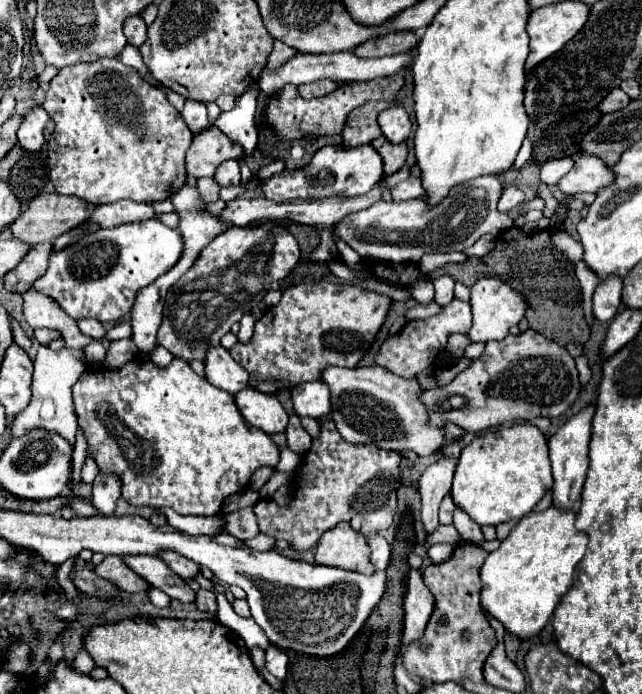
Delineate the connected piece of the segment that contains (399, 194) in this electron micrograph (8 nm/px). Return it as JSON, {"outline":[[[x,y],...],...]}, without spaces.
{"outline":[[[409,178],[405,182],[399,182],[391,190],[391,194],[393,194],[393,200],[403,202],[403,200],[411,200],[411,198],[423,196],[425,194],[425,188],[421,188],[421,178]]]}

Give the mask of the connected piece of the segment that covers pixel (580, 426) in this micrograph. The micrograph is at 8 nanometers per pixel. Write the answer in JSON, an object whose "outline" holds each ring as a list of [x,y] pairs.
{"outline":[[[593,406],[581,410],[577,416],[573,416],[567,424],[563,424],[557,434],[549,438],[549,456],[551,456],[551,468],[553,468],[553,506],[559,510],[575,510],[579,504],[579,496],[583,490],[589,458],[589,440],[591,440],[591,420],[593,420]]]}

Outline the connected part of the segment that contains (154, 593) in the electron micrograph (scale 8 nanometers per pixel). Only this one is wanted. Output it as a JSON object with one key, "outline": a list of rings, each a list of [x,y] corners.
{"outline":[[[151,588],[151,590],[149,590],[149,598],[151,598],[151,602],[153,602],[155,606],[159,606],[159,608],[167,608],[167,606],[171,604],[171,598],[169,598],[165,592],[157,590],[157,588]]]}

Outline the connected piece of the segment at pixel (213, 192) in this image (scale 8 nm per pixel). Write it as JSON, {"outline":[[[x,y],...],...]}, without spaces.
{"outline":[[[201,178],[197,180],[199,196],[205,200],[205,204],[213,204],[219,200],[219,184],[213,178]]]}

